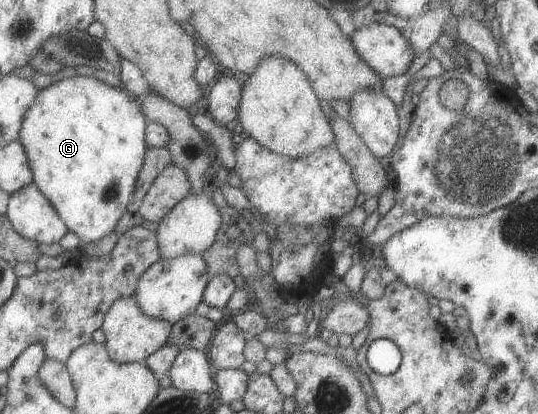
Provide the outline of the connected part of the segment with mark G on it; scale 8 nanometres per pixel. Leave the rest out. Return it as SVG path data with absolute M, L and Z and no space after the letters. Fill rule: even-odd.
M76 74L69 78L64 78L59 82L52 82L48 87L40 90L36 101L30 106L30 109L28 109L18 140L20 140L26 148L31 168L33 169L34 183L44 192L44 195L47 195L47 198L51 200L54 207L59 211L59 214L64 218L67 226L79 237L80 242L84 246L88 247L92 241L98 241L98 239L102 239L104 235L112 233L114 227L116 227L116 223L120 221L120 217L122 217L126 211L133 210L131 206L133 203L133 195L135 194L138 173L140 173L144 165L146 154L150 148L147 142L147 124L148 117L144 115L143 107L137 97L134 97L121 85L109 85L104 81L100 81L100 79L97 79L95 76Z

